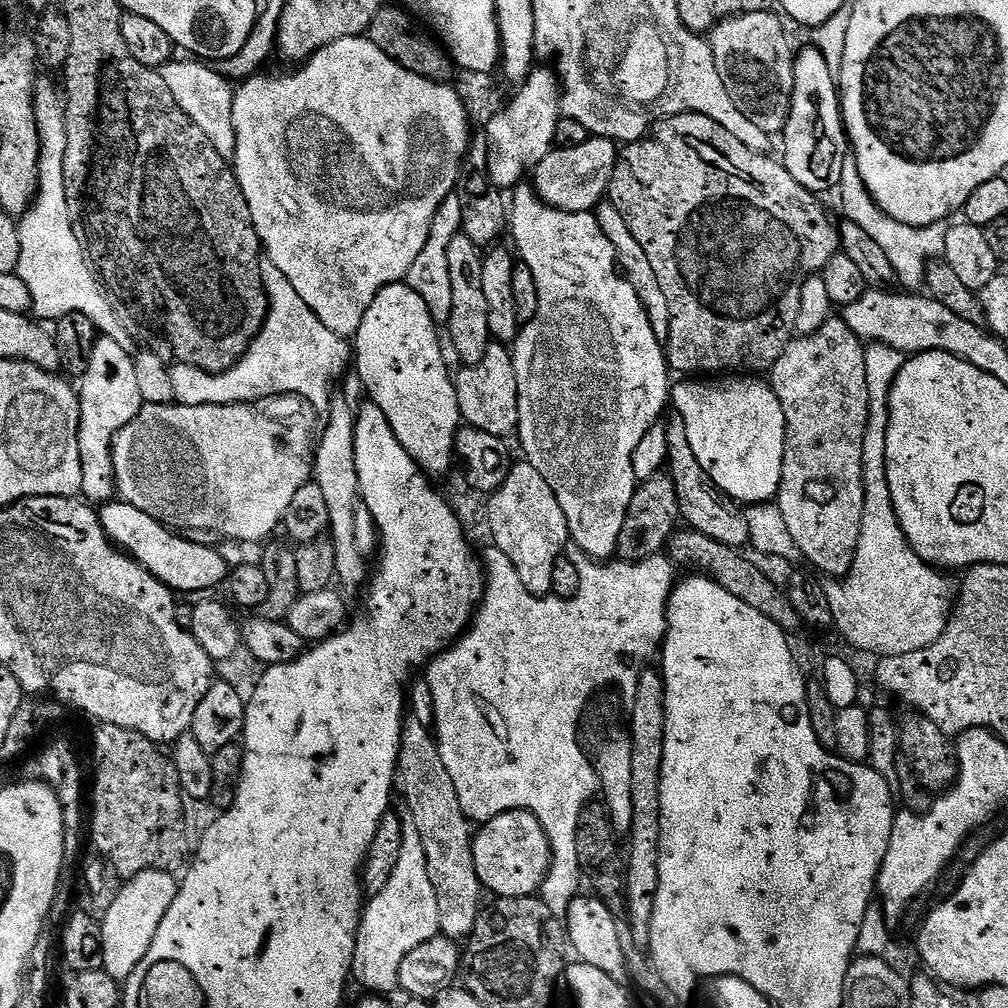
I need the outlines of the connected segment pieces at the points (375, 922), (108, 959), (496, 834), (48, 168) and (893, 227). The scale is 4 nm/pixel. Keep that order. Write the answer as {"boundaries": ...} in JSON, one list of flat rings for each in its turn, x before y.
{"boundaries":[[[410,818,405,819,403,825,398,866,394,866,394,874,390,874,390,882,386,882,384,889,363,905,360,929,356,931,352,976,360,979,372,994,395,993,400,983,402,958,406,958,410,950,418,950,418,946,441,935,438,900,426,866,426,850,422,850,422,838,418,838,418,826,414,826]],[[155,868,131,877,121,887,118,898,114,898,114,906,106,910,100,924,103,969,115,980,127,981,142,962,142,958,146,958,154,942,154,934,158,934,158,926,162,926,162,918,166,918,166,910,174,906,174,898,180,889,177,877,172,876,175,875,171,871]],[[519,808,518,810,510,810,509,812,503,812,494,817,494,819,487,821,483,825,484,828,481,832,477,831,472,838,472,854,474,856,474,870,478,872,478,878,480,879,481,885,485,889,488,888,493,893,491,894,496,898,522,898,523,896,536,896,540,891,540,887,543,886,545,878,548,876,548,870,552,866,552,847,548,841,548,835,546,830,538,822,538,818,534,818,534,814,530,814,527,810]],[[37,79,36,82,36,125,40,130,40,191,36,193,36,199,31,208,22,217,22,254,19,255,16,275,24,281,31,292,32,312,38,319,39,329,57,340,59,320,72,313,85,313,94,322,97,331,103,336,114,339,122,350,135,355,139,351,139,343,133,335,126,330,123,317,116,311,103,285,92,271,87,261,87,256,81,250,77,235,72,229,72,219,68,209,66,198,66,186,64,185,64,163,66,162,66,100,61,89,52,80]],[[852,158,845,159,842,166,842,178,838,185,839,192,840,204,844,207,843,217,862,226,862,230,866,230,866,234,870,234,870,238,874,238,874,242,878,242,878,246,885,252,886,258,890,258,890,262,894,266,897,281,901,285,905,284,905,286,903,285,905,289,919,289,916,287,924,284,924,275,928,272,929,263,943,257,948,228,943,223,921,228,906,226,902,222,890,218,877,206,874,198,868,193,868,188,862,182,855,159]]]}

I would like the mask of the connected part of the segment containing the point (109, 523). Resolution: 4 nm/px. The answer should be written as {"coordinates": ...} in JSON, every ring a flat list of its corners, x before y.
{"coordinates":[[109,502,99,509,100,521,108,539,121,552,142,565,156,580,161,580,173,593,204,592,216,588,228,576,228,564,219,556,215,547,196,545,173,529,160,524,138,506,123,502]]}

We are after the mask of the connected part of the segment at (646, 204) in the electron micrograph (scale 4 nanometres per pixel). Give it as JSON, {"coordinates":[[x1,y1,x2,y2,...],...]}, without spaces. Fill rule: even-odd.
{"coordinates":[[687,112,669,116,651,129,643,140,635,140,619,149,616,169,608,187,607,199,626,218,630,234,638,238,638,246,650,258,650,266,662,286,666,296,666,306,670,306,670,326,666,340,668,366,673,373,680,374,764,374,778,362,782,350,794,338,798,302,802,298,802,286,806,278,823,273,826,262,840,252,840,229,828,217,828,212,819,204,817,197,809,192,789,174,779,159,771,160,771,155,746,150,730,130,718,126,714,118,706,118,701,112]]}

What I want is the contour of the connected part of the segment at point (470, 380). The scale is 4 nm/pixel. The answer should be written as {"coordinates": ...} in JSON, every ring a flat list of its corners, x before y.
{"coordinates":[[489,343,486,358,482,358,482,362,461,367,459,370,461,372,455,373,454,379,461,421,467,427,486,430,486,434,494,434,501,438,511,437,511,432,513,435,520,426,518,422,518,378,514,374,511,351,503,344]]}

